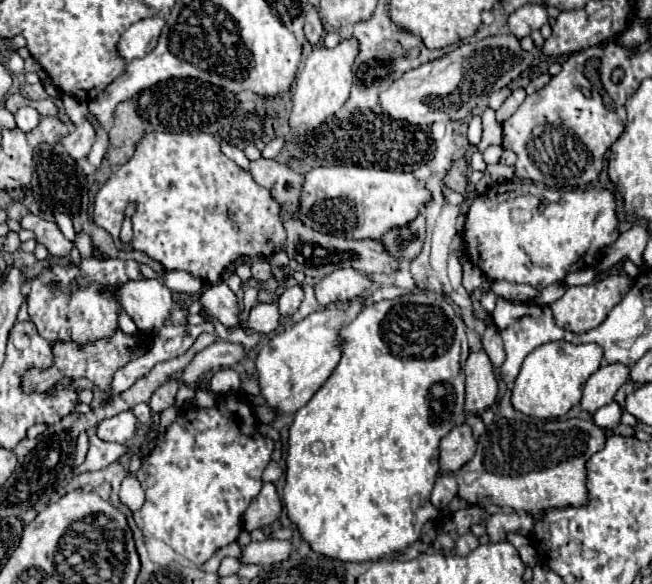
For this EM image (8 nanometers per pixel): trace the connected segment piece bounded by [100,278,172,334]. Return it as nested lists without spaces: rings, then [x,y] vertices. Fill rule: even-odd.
[[[154,278],[144,280],[128,280],[108,292],[108,288],[100,290],[102,294],[114,294],[126,314],[134,320],[138,330],[146,334],[156,334],[170,316],[172,308],[172,292]]]

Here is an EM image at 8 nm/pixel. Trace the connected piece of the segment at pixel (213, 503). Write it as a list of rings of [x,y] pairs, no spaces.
[[[224,396],[212,410],[202,410],[198,406],[180,408],[178,420],[168,428],[164,440],[154,448],[136,472],[144,492],[146,502],[134,512],[134,522],[142,530],[144,540],[150,538],[164,540],[178,554],[186,556],[194,564],[204,564],[218,548],[236,542],[242,530],[242,514],[250,504],[250,498],[262,488],[262,470],[270,462],[272,440],[258,434],[256,418],[252,416],[250,404],[240,396]]]

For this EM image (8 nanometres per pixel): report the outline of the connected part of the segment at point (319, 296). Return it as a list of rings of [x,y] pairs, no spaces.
[[[338,268],[326,278],[322,278],[314,290],[316,290],[316,300],[320,306],[334,304],[338,300],[352,300],[360,296],[364,290],[368,290],[372,282],[360,274],[358,270],[350,268]]]

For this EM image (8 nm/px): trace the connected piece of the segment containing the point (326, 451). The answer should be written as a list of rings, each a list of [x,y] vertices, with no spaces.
[[[406,294],[394,300],[382,300],[372,306],[362,308],[362,312],[346,326],[340,328],[338,338],[342,340],[342,358],[330,378],[322,384],[322,388],[310,398],[306,406],[302,406],[294,422],[290,426],[288,436],[288,456],[286,456],[286,486],[284,486],[284,504],[290,522],[296,524],[300,538],[318,554],[326,558],[336,558],[342,562],[374,562],[374,560],[390,560],[394,552],[402,552],[406,546],[420,538],[420,532],[426,522],[438,516],[438,508],[430,504],[430,490],[434,478],[438,476],[438,446],[440,440],[458,424],[464,422],[464,378],[462,378],[462,362],[466,362],[468,340],[464,322],[456,316],[452,304],[444,298],[436,298],[430,294]]]

